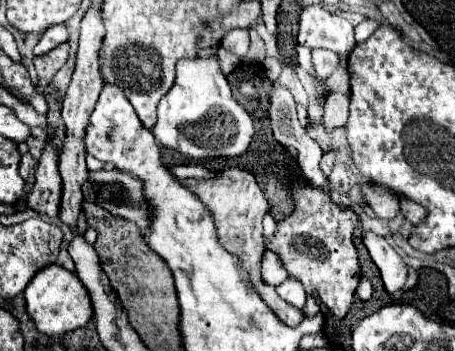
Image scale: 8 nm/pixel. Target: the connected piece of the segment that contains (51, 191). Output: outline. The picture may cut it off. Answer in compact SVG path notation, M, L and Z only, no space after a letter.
M48 144L38 162L36 184L28 194L28 206L40 214L58 216L62 200L62 178L58 174L58 156L56 150Z

